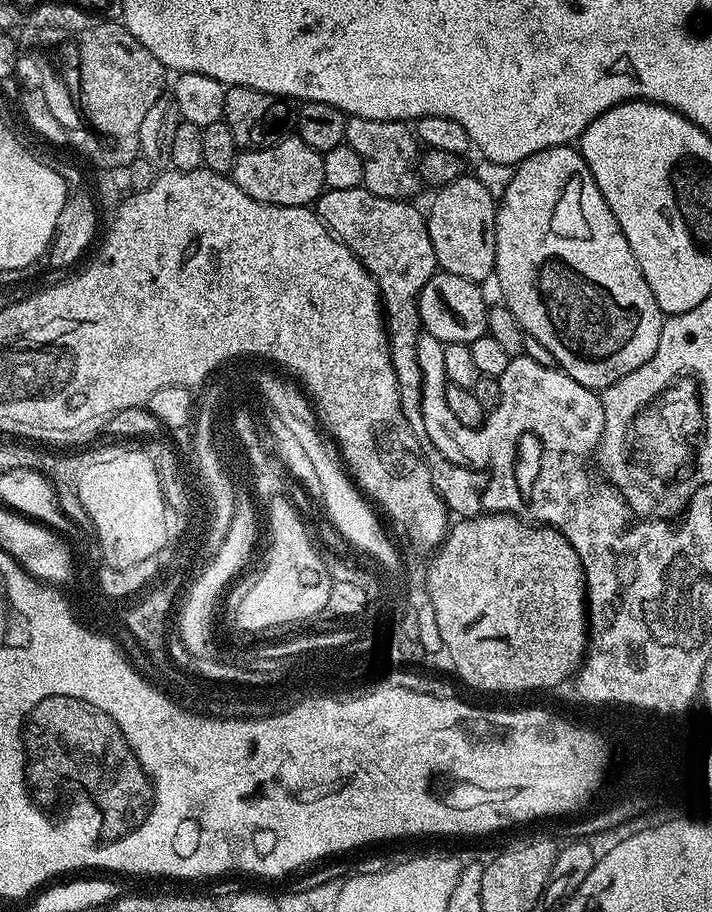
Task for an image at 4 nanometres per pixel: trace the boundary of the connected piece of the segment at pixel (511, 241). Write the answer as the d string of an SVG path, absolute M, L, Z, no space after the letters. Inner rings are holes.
M575 147L547 148L526 158L521 164L515 165L509 186L496 206L495 280L501 294L504 295L502 297L504 307L512 311L514 318L518 318L525 333L533 335L538 342L542 342L546 350L550 350L553 361L560 371L574 378L574 382L582 386L603 390L606 386L618 382L618 378L626 378L626 374L638 370L642 362L650 362L650 358L654 358L654 350L658 350L658 338L662 334L666 317L661 312L658 302L654 302L654 294L650 294L650 286L646 286L646 278L642 278L638 258L634 258L634 250L630 250L630 242L626 242L626 234L622 234L622 226L618 226L618 218L614 218L610 206L606 206L606 198L602 198L602 190L598 190L584 157Z

